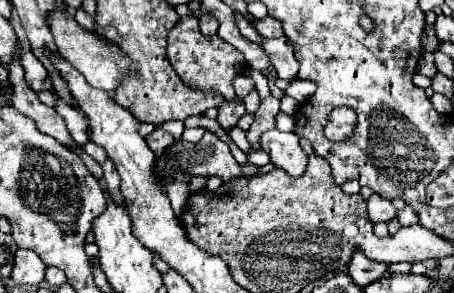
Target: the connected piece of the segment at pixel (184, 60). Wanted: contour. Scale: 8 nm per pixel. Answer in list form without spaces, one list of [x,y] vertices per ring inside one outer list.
[[[182,17],[180,23],[168,33],[168,61],[172,63],[174,71],[178,73],[178,77],[182,79],[182,83],[202,89],[202,91],[216,91],[220,93],[224,99],[234,99],[234,87],[232,87],[232,79],[236,75],[242,75],[246,69],[246,61],[244,55],[234,49],[230,43],[226,43],[224,39],[220,39],[218,35],[214,37],[206,37],[198,31],[198,19],[196,17]]]

